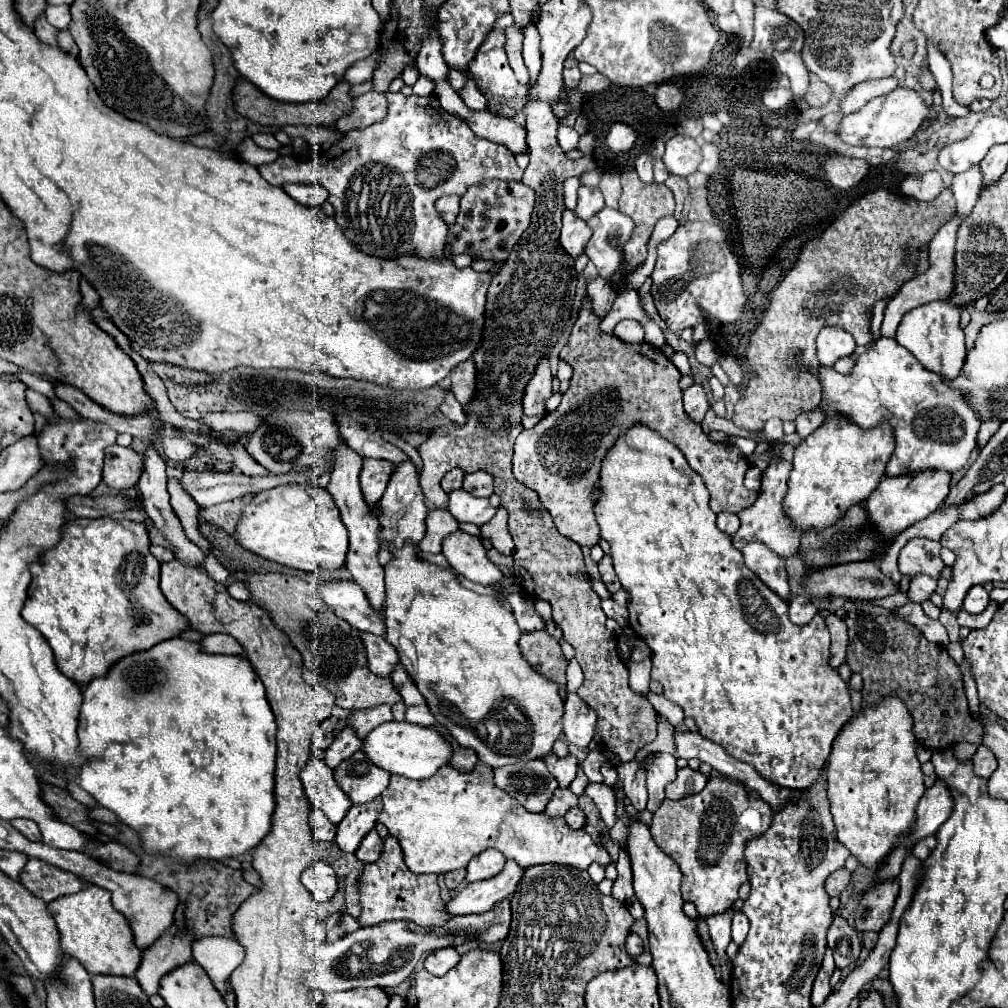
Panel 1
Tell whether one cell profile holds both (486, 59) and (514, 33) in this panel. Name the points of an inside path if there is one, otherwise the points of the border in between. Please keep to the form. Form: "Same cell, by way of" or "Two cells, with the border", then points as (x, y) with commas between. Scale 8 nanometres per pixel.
Two cells, with the border (514, 26), (505, 28), (503, 32), (505, 37), (505, 54), (510, 62), (510, 67), (514, 70), (520, 83), (529, 84)

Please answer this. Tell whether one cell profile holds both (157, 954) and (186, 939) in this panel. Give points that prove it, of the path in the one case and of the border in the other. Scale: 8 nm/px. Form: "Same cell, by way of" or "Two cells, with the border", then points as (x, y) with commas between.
Same cell, by way of (172, 948)

